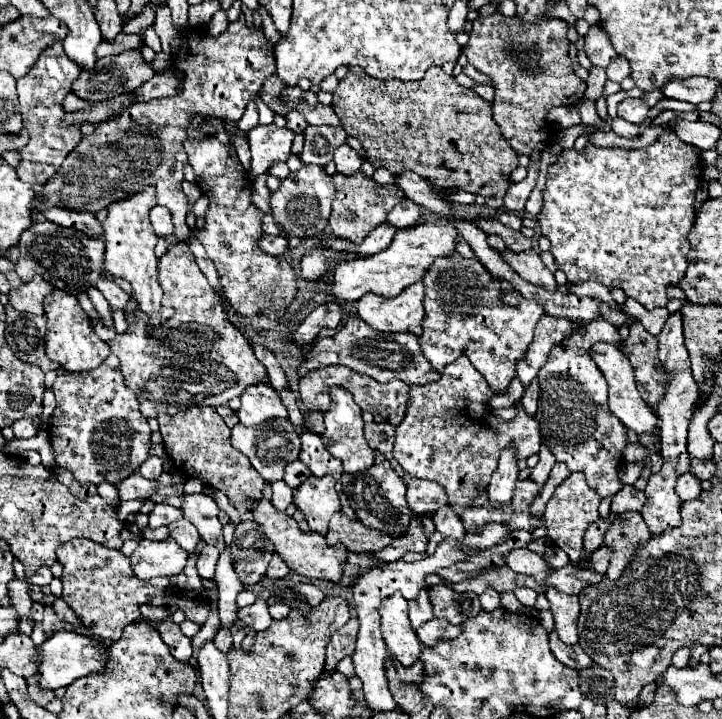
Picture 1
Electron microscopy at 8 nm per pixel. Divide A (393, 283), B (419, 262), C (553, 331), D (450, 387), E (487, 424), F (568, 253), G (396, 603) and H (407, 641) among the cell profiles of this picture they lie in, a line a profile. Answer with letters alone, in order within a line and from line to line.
A B
C
D E
F
G H

